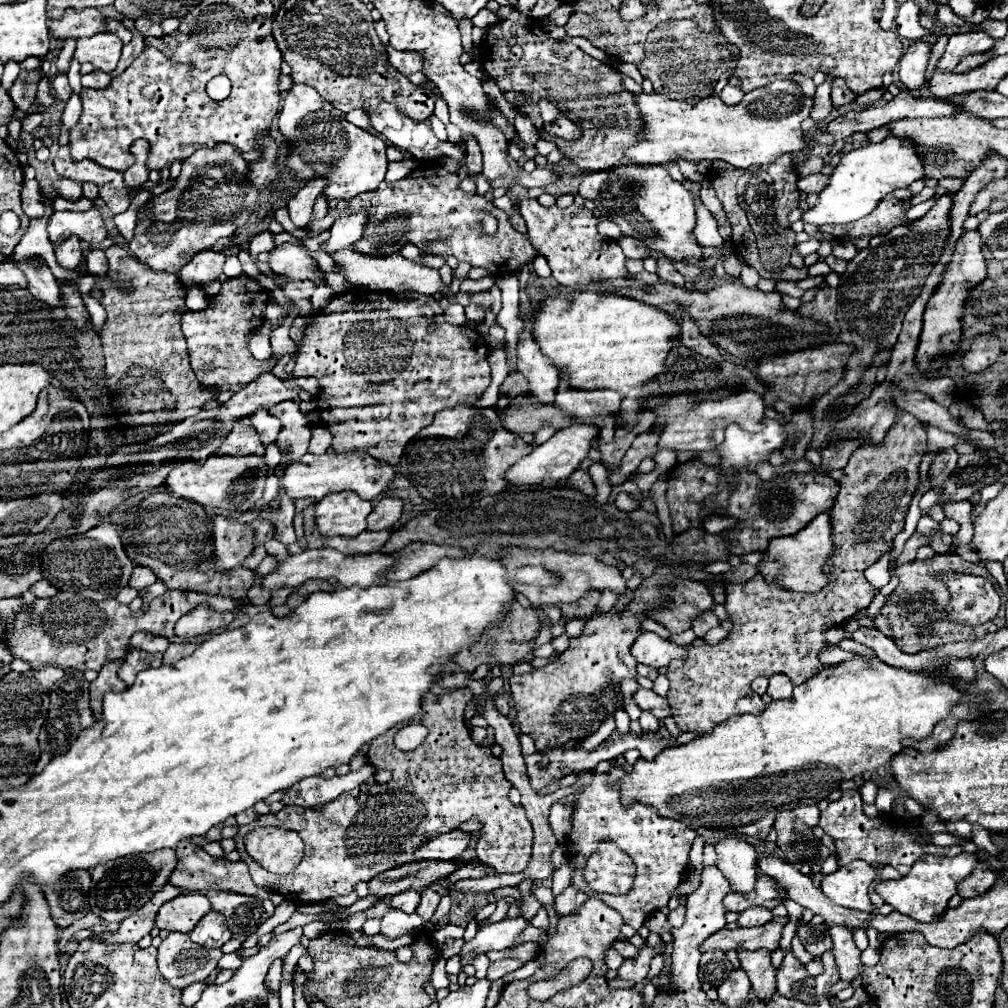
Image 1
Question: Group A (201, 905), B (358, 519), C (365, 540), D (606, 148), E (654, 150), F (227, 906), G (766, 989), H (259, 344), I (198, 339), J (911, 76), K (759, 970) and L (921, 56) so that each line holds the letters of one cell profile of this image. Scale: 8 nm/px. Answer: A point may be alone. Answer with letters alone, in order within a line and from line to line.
A
B
C
D
E
F
G K
H
I
J L

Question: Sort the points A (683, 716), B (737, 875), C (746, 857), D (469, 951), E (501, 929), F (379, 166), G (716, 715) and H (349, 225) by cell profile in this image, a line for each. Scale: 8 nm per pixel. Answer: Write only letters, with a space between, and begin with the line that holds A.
A G
B C
D E
F
H

